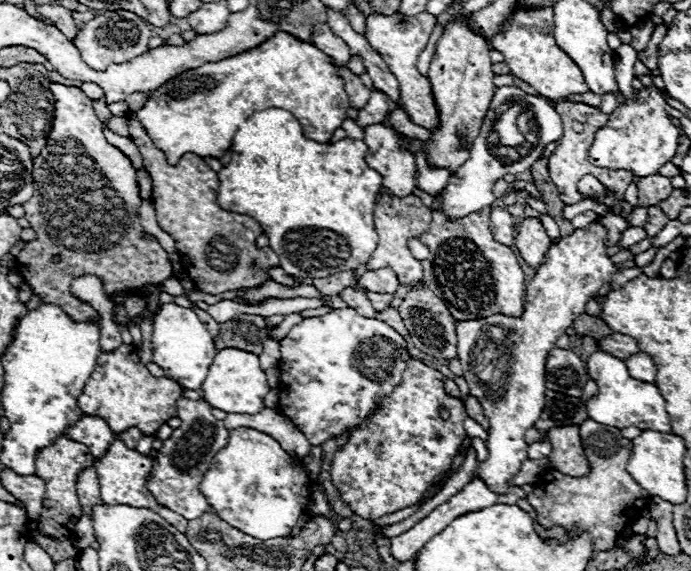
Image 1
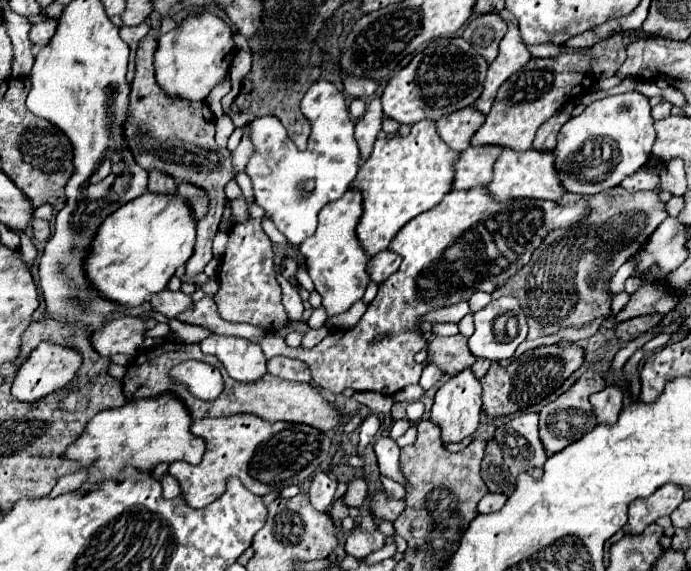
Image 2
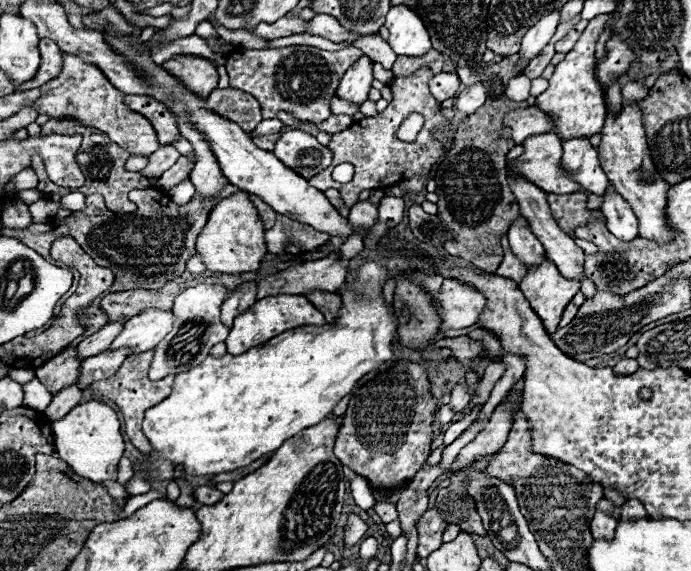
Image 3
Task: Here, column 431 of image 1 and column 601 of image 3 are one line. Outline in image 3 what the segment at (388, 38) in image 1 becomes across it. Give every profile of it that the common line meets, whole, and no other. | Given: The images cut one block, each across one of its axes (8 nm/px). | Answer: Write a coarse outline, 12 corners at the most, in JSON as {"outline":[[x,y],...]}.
{"outline":[[612,14],[592,18],[536,106],[560,138],[606,120],[594,50]]}

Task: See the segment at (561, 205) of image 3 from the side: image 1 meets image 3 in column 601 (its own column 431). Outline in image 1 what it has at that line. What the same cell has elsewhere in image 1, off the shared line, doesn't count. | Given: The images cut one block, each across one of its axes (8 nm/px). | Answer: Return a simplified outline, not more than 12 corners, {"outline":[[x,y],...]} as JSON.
{"outline":[[418,196],[376,204],[378,246],[368,270],[390,268],[402,286],[422,280],[406,242],[430,228]]}

